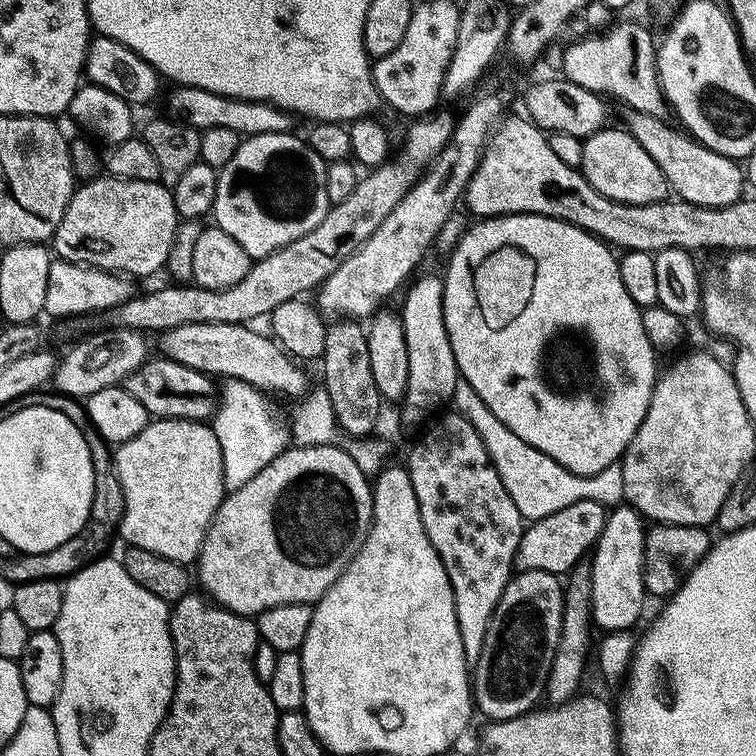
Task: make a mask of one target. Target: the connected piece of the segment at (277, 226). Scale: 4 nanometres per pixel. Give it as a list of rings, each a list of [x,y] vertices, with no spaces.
[[[271,132],[241,139],[238,154],[218,172],[218,194],[211,211],[216,216],[215,227],[230,234],[248,256],[269,256],[274,250],[302,238],[302,234],[310,234],[326,218],[330,207],[326,198],[327,169],[328,164],[309,146],[307,139],[300,137],[299,140],[292,132]]]

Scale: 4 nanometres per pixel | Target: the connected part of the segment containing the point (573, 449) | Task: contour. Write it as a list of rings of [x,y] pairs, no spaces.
[[[519,212],[516,216],[489,216],[469,227],[455,243],[448,260],[448,273],[443,273],[444,316],[445,326],[449,334],[450,346],[453,347],[457,370],[463,383],[468,384],[490,406],[490,414],[502,422],[522,442],[530,442],[542,454],[554,458],[566,470],[575,476],[593,476],[598,470],[606,470],[606,466],[617,463],[623,457],[628,444],[634,438],[638,426],[642,426],[642,418],[646,418],[646,410],[650,406],[652,391],[656,385],[658,352],[652,347],[650,338],[643,329],[641,308],[626,294],[626,286],[622,286],[619,259],[613,249],[592,233],[578,226],[558,220],[555,216],[535,216],[532,212]]]

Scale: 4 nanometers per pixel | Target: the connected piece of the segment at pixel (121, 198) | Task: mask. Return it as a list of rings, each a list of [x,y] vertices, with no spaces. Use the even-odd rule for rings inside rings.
[[[104,174],[81,183],[73,191],[50,244],[62,260],[104,268],[129,278],[152,276],[172,252],[176,224],[178,217],[171,187],[154,180],[119,180],[117,176]]]

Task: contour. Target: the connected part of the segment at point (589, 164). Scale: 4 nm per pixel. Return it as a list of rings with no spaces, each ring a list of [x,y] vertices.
[[[606,126],[603,131],[584,139],[579,169],[584,177],[606,198],[623,204],[653,204],[665,199],[670,189],[658,162],[638,146],[638,142],[623,127]]]

